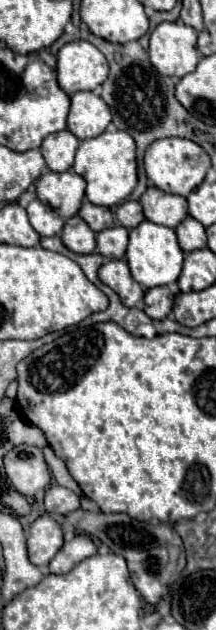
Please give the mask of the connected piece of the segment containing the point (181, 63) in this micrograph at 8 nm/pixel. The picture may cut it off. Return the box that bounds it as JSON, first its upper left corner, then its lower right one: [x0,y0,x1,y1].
[149,23,199,77]

